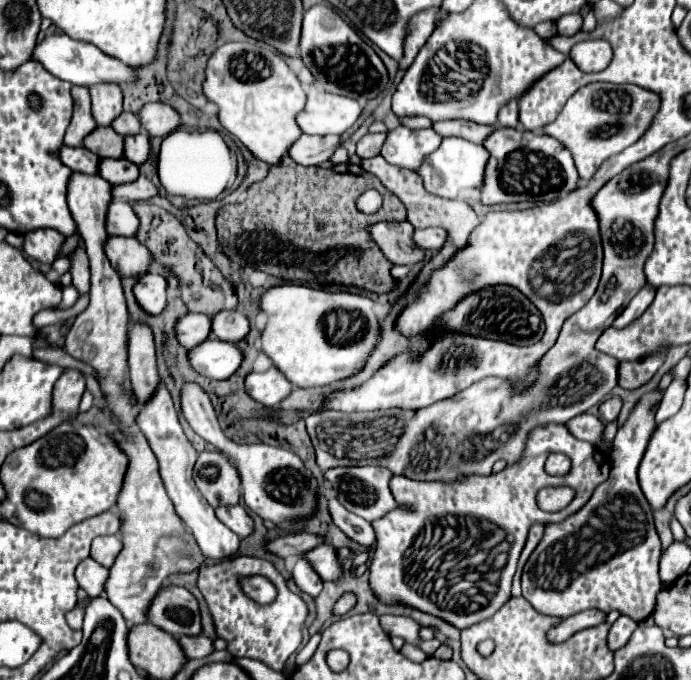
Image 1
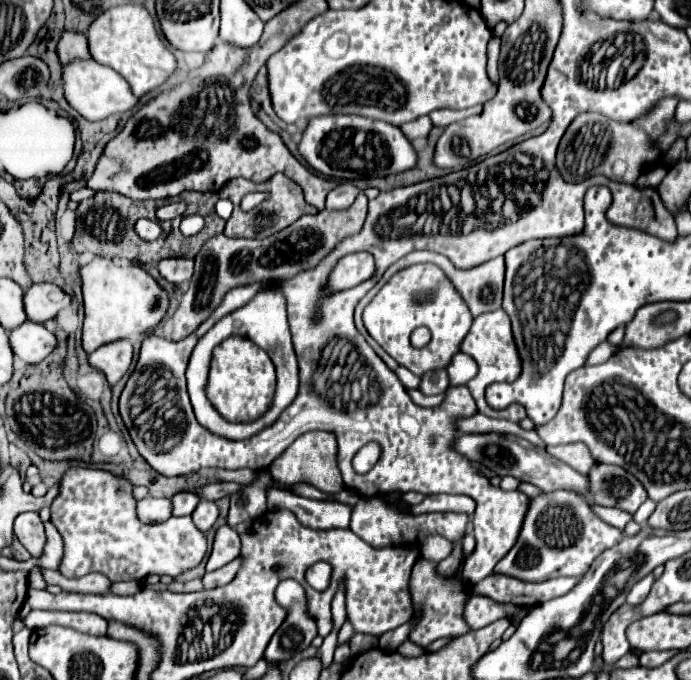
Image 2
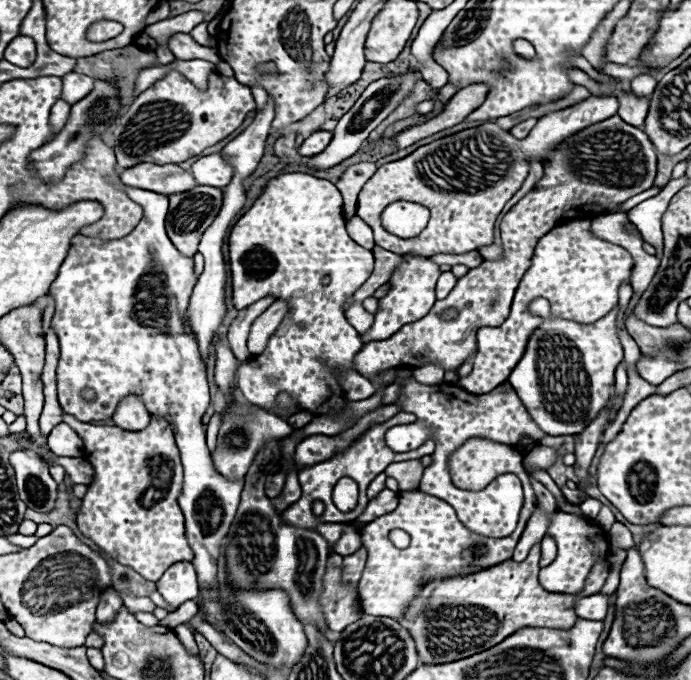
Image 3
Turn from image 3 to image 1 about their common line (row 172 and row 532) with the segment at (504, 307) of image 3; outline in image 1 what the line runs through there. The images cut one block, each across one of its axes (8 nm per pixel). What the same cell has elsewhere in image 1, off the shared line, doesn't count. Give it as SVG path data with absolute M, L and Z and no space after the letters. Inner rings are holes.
M658 388L650 394L644 394L634 406L634 410L630 412L628 420L618 428L618 434L614 438L614 448L610 454L610 462L612 462L610 478L594 490L588 504L576 514L568 516L566 520L546 526L540 544L532 552L522 572L522 596L534 606L536 612L554 616L554 618L566 618L588 608L598 608L604 614L618 610L622 616L628 616L634 622L642 622L654 612L656 594L660 592L658 558L660 558L662 546L654 530L652 508L640 490L636 472L646 452L652 430L656 428L654 408L660 404L660 400L662 400L662 390Z

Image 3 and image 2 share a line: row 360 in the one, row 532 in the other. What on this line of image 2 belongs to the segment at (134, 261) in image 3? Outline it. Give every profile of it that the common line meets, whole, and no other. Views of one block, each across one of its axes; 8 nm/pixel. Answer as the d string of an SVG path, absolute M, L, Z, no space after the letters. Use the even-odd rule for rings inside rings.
M70 468L60 484L60 496L52 502L52 524L64 540L64 556L60 562L60 572L66 578L82 578L90 572L100 572L108 576L110 582L118 580L144 580L150 574L170 574L178 576L190 568L196 568L206 554L206 536L200 532L190 516L170 518L162 524L142 524L136 516L136 500L132 496L132 484L126 478L114 476L104 470L94 468Z

